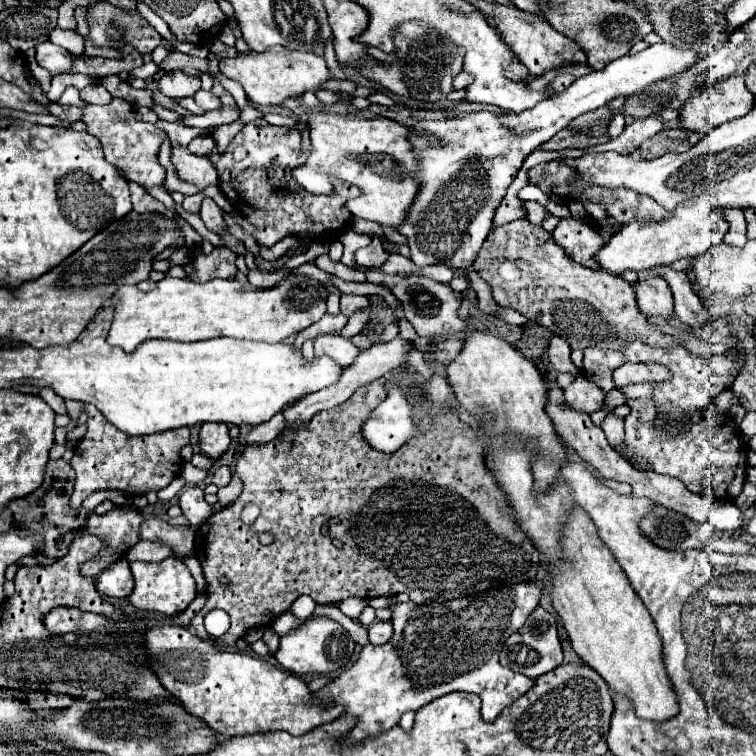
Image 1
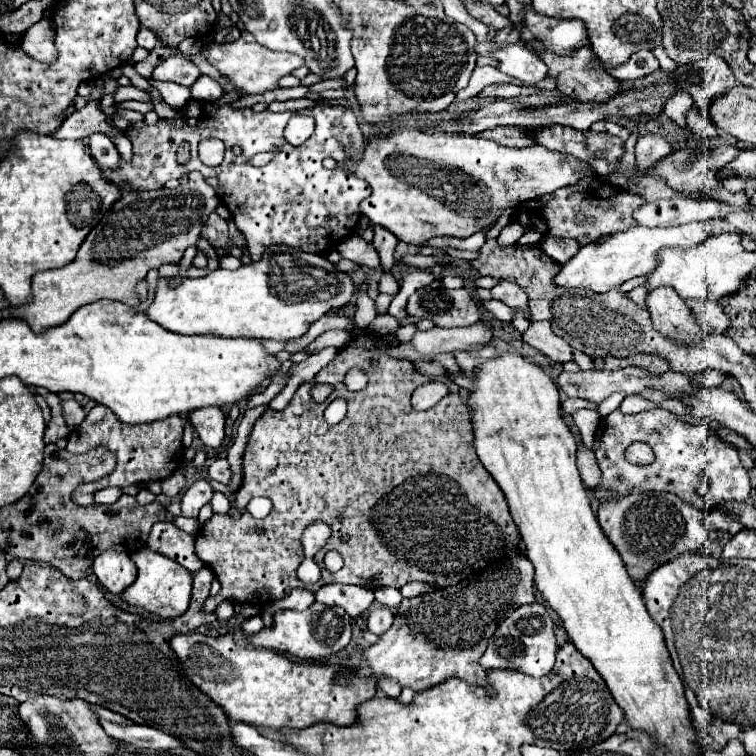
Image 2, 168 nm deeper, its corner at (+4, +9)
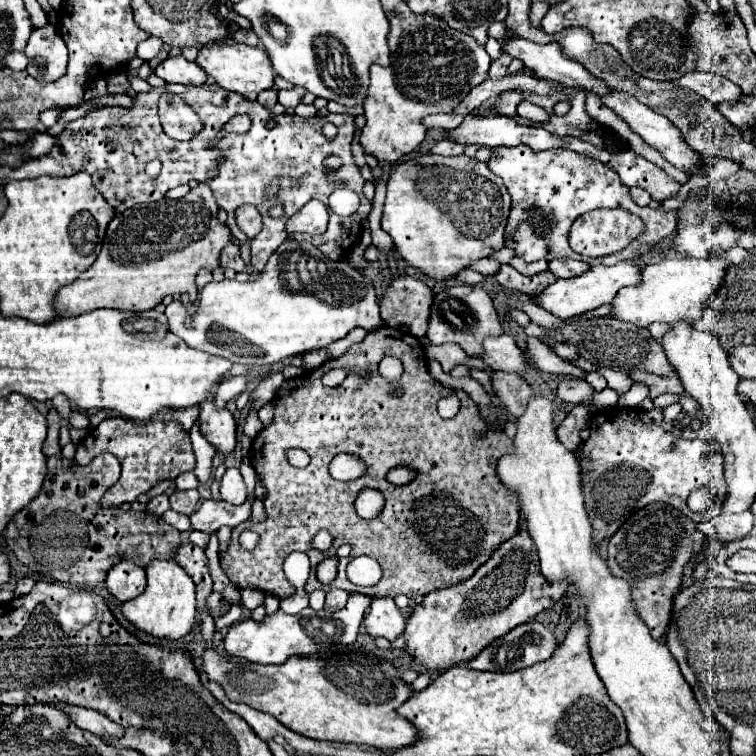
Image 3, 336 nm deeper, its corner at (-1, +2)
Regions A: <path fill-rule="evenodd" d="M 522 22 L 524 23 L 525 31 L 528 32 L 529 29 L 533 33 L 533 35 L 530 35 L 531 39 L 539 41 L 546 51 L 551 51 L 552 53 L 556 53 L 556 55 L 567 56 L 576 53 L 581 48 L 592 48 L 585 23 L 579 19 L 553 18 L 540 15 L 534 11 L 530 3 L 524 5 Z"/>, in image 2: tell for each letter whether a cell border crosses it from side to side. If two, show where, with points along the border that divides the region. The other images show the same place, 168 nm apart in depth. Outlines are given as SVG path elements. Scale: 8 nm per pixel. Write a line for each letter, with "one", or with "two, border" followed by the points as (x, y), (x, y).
A: one

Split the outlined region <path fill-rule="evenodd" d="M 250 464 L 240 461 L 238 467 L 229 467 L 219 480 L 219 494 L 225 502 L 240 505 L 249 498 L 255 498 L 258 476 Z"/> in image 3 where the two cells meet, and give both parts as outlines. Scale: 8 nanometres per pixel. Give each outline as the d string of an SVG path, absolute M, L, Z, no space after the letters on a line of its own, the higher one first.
M240 461L239 470L241 472L242 479L244 480L244 484L246 484L246 494L248 494L249 498L255 498L255 486L256 481L258 480L258 476L256 474L256 470L250 464Z
M229 467L219 480L219 494L225 502L240 505L247 500L246 484L242 479L239 467Z

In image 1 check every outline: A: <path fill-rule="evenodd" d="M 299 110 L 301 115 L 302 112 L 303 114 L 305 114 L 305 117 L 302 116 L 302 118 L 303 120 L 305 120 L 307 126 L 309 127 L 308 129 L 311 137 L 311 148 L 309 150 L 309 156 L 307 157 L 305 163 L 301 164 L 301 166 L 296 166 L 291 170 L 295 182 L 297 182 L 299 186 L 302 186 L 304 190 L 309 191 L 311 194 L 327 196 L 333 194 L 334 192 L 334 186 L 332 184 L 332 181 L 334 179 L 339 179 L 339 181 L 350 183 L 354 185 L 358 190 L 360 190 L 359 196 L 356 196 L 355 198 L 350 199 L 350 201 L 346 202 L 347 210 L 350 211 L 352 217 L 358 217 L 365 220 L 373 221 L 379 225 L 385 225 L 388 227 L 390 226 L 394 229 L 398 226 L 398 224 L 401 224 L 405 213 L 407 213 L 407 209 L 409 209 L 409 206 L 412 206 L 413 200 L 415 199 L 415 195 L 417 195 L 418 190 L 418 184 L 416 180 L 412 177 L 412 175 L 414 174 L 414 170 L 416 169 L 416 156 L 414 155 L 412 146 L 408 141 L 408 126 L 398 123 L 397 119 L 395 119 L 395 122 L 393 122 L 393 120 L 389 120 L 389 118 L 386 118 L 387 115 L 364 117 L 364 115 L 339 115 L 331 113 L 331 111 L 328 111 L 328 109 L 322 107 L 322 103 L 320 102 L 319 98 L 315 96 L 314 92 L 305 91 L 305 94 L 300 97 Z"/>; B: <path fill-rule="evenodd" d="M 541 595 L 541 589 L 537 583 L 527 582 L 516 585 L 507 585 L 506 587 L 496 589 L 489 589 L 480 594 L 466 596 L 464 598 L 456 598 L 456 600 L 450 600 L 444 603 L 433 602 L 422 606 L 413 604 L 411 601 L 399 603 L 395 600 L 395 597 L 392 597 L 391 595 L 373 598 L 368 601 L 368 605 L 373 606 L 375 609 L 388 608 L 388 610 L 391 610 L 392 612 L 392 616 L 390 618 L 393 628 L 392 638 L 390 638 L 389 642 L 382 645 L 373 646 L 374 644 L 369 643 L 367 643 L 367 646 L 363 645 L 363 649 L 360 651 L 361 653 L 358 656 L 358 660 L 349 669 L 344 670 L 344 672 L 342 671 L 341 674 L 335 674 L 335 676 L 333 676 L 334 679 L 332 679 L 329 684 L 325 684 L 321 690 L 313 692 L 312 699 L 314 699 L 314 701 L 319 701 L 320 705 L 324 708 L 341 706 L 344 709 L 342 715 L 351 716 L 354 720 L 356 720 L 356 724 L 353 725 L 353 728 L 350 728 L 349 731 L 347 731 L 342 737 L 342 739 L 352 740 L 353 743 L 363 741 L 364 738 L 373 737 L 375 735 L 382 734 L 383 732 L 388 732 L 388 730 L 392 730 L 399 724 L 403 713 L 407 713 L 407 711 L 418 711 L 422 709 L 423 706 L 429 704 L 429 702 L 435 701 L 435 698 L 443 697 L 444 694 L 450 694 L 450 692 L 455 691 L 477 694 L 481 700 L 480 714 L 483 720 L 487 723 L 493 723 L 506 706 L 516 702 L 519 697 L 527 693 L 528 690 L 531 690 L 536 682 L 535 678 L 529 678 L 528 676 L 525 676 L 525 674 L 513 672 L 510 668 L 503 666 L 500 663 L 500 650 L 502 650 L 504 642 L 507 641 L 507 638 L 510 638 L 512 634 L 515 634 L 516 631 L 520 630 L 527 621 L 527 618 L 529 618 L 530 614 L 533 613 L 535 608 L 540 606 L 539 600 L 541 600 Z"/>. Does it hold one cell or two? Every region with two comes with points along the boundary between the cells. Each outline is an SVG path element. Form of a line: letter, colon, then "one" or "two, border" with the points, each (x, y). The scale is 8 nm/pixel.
A: one
B: one

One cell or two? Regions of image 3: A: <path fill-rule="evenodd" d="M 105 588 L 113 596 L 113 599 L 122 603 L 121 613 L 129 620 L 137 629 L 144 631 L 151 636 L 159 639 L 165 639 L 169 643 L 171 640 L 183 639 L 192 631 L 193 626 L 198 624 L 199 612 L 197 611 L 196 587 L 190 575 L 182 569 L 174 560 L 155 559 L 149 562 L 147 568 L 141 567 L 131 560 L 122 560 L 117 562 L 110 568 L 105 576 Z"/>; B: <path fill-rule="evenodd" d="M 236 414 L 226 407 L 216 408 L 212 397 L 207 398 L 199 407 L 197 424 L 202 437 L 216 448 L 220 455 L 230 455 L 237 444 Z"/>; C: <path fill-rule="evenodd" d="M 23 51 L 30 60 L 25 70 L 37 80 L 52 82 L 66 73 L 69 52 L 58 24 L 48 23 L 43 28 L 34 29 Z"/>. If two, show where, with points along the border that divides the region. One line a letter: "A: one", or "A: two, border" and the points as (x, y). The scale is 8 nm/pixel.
A: two, border (146, 568), (146, 585), (143, 590), (138, 595), (122, 603)
B: one
C: one

